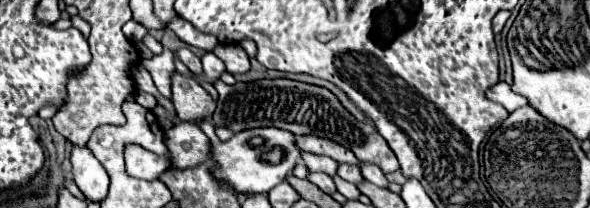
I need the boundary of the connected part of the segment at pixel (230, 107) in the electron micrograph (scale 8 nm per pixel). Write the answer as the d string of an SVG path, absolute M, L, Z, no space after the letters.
M218 80L216 90L220 94L218 106L214 112L214 124L232 128L232 132L242 132L248 128L262 128L272 126L280 130L288 130L292 134L316 134L322 138L330 138L348 150L356 154L360 162L372 162L382 168L384 174L396 172L400 166L396 162L396 156L392 154L390 146L376 134L376 128L358 122L352 114L344 110L344 106L338 102L338 98L320 86L302 84L296 80L256 80L256 82L236 82L234 86L224 84Z

